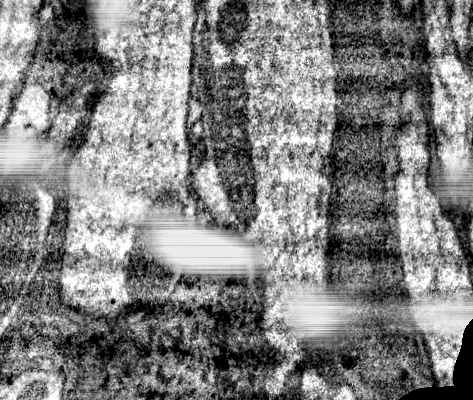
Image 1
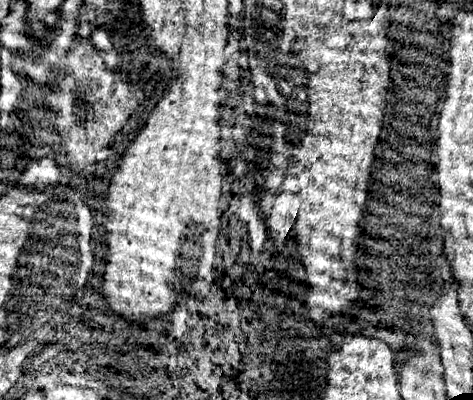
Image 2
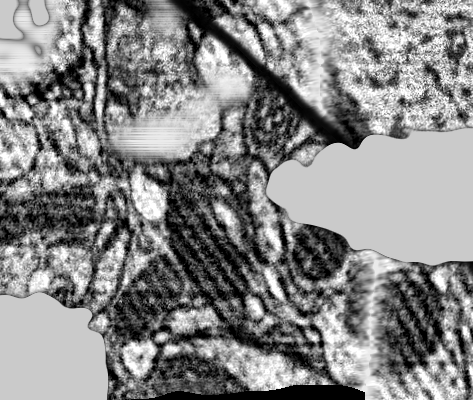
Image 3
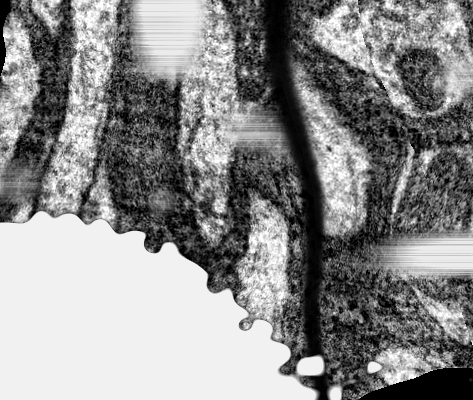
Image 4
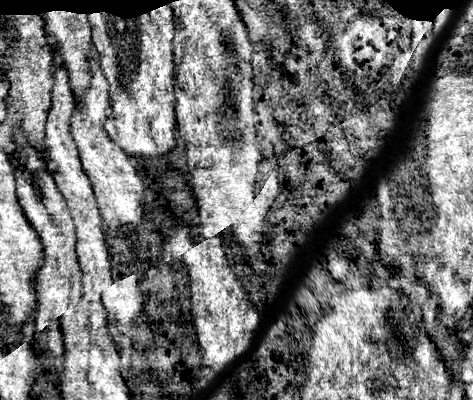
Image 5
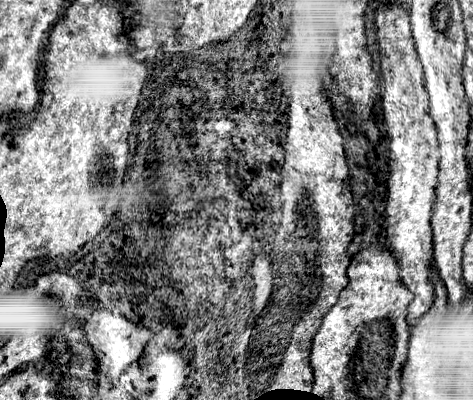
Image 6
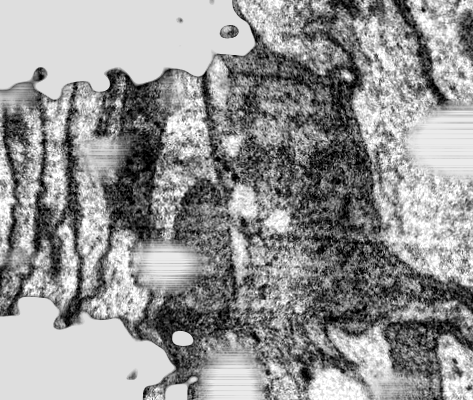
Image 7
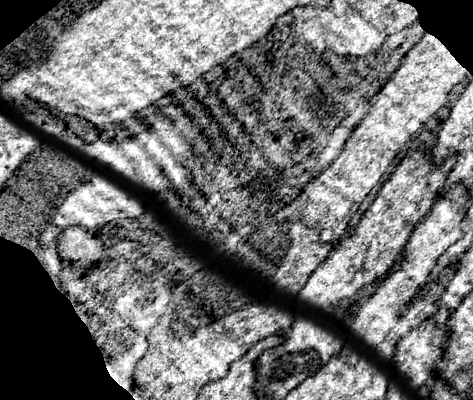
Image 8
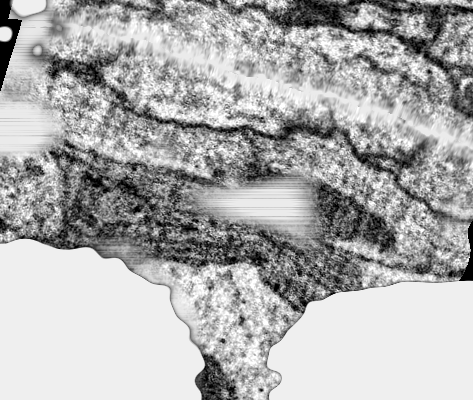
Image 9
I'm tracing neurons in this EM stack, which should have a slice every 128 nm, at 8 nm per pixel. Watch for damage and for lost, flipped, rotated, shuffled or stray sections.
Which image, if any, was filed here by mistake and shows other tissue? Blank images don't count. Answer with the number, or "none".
3

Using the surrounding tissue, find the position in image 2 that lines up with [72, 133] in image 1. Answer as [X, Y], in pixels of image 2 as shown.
[103, 167]

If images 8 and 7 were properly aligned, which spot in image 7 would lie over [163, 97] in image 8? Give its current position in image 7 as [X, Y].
[380, 186]

